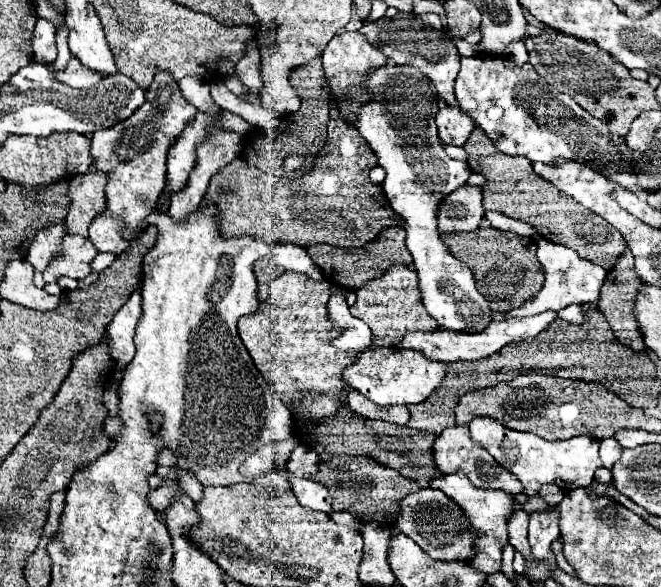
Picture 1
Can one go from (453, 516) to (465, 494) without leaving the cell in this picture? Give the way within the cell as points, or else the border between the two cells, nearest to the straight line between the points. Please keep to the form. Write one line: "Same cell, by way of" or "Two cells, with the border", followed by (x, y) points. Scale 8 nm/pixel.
Two cells, with the border (431, 487), (441, 490), (446, 496), (449, 496), (464, 511), (467, 519), (473, 524), (477, 540), (475, 541), (475, 556), (469, 563)

